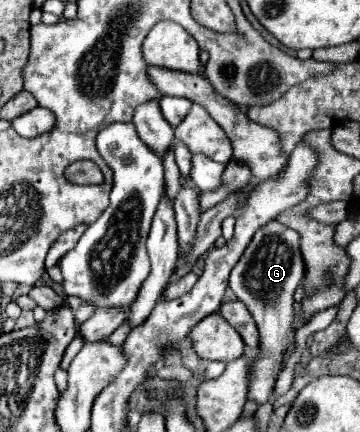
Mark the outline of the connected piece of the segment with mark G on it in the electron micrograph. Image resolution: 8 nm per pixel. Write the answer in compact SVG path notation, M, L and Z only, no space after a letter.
M270 220L264 224L250 240L248 248L244 250L240 262L234 266L230 274L230 288L238 296L240 302L246 304L252 318L258 324L260 330L260 352L262 358L254 364L254 372L250 376L248 384L248 398L256 400L258 404L264 404L272 390L274 382L280 370L280 364L294 344L294 290L300 286L304 278L304 262L300 256L300 244L298 234L280 224L278 220Z

